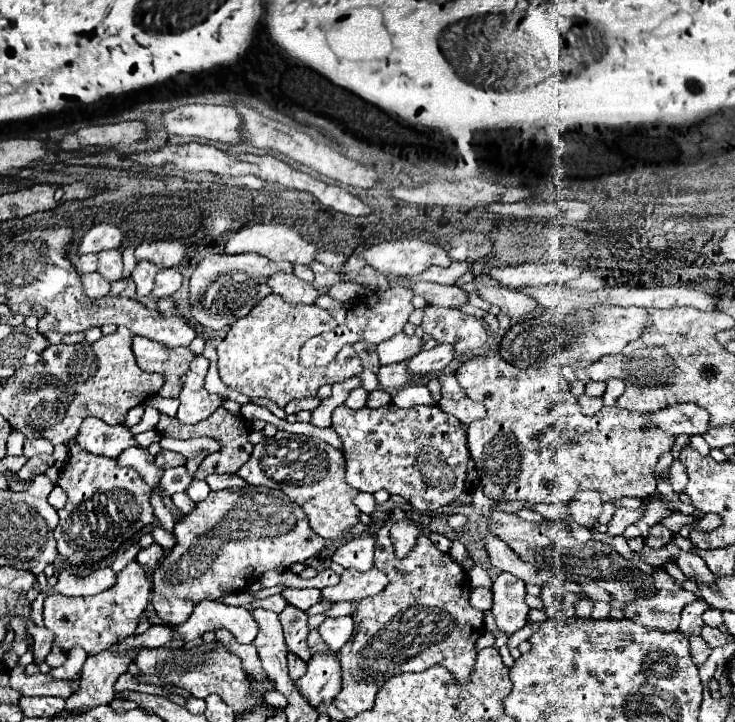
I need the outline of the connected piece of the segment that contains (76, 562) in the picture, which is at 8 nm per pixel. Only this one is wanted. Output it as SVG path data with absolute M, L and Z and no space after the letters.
M70 445L72 463L66 465L60 487L68 493L66 505L58 511L60 523L54 531L62 561L72 567L92 565L132 539L142 527L154 521L150 507L152 489L132 467L120 467L114 459L92 455Z

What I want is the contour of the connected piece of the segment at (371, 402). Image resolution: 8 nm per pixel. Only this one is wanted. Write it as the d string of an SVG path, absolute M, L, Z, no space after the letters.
M378 389L378 391L372 391L372 393L368 395L366 407L370 407L370 409L378 409L378 407L384 407L384 405L388 405L388 403L390 403L390 393Z

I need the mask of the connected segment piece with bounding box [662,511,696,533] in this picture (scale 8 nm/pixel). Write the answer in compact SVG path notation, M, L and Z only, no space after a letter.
M674 511L670 517L662 519L662 523L664 523L672 533L678 533L682 525L686 525L686 523L694 523L694 521L696 521L696 519L694 519L692 515L684 515L684 513L678 513L678 511Z

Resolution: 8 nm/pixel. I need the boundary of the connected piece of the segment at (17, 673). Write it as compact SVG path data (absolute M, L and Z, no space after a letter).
M16 665L14 669L10 669L10 687L20 695L58 695L62 699L68 699L68 695L78 689L78 681L68 685L66 681L56 681L44 673L24 675L24 669Z

